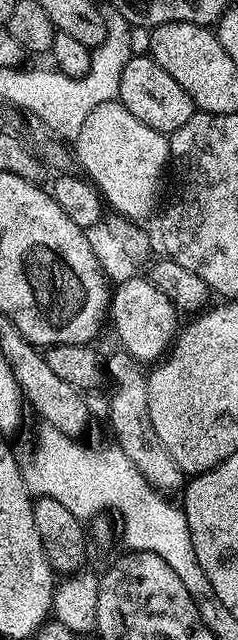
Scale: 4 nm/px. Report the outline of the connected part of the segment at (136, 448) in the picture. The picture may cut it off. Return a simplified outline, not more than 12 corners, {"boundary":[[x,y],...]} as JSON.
{"boundary":[[123,349],[106,359],[107,422],[149,484],[184,474],[154,430],[148,382]]}

